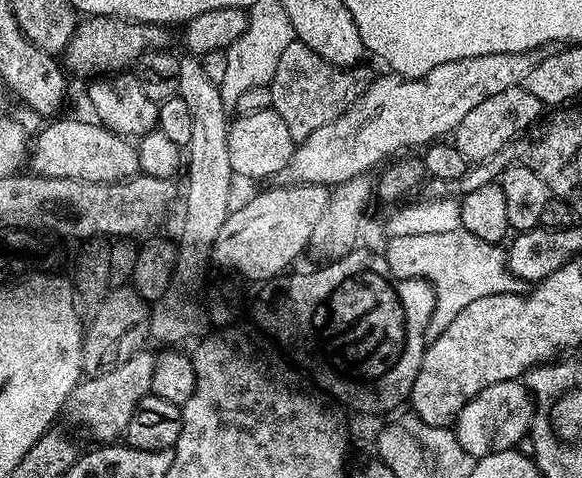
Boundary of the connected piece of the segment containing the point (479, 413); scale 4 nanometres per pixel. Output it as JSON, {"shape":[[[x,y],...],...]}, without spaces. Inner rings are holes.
{"shape":[[[518,379],[493,383],[473,396],[460,411],[453,424],[453,433],[460,448],[475,460],[500,455],[510,451],[511,446],[528,435],[534,411],[532,395]]]}

